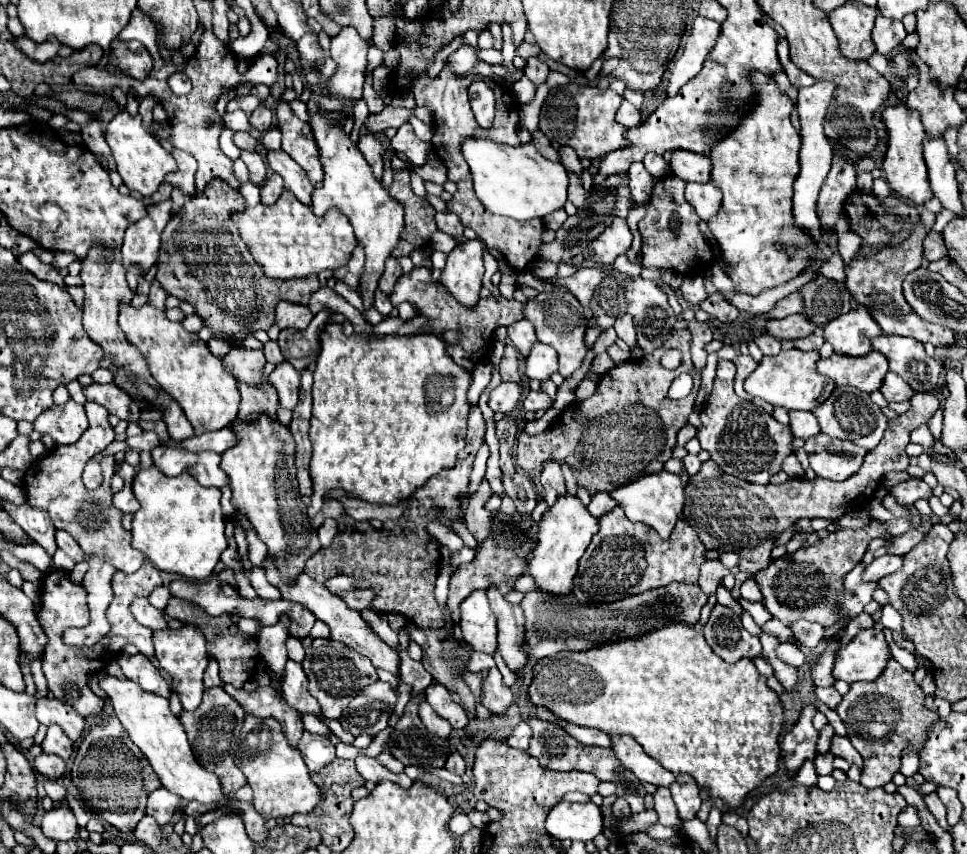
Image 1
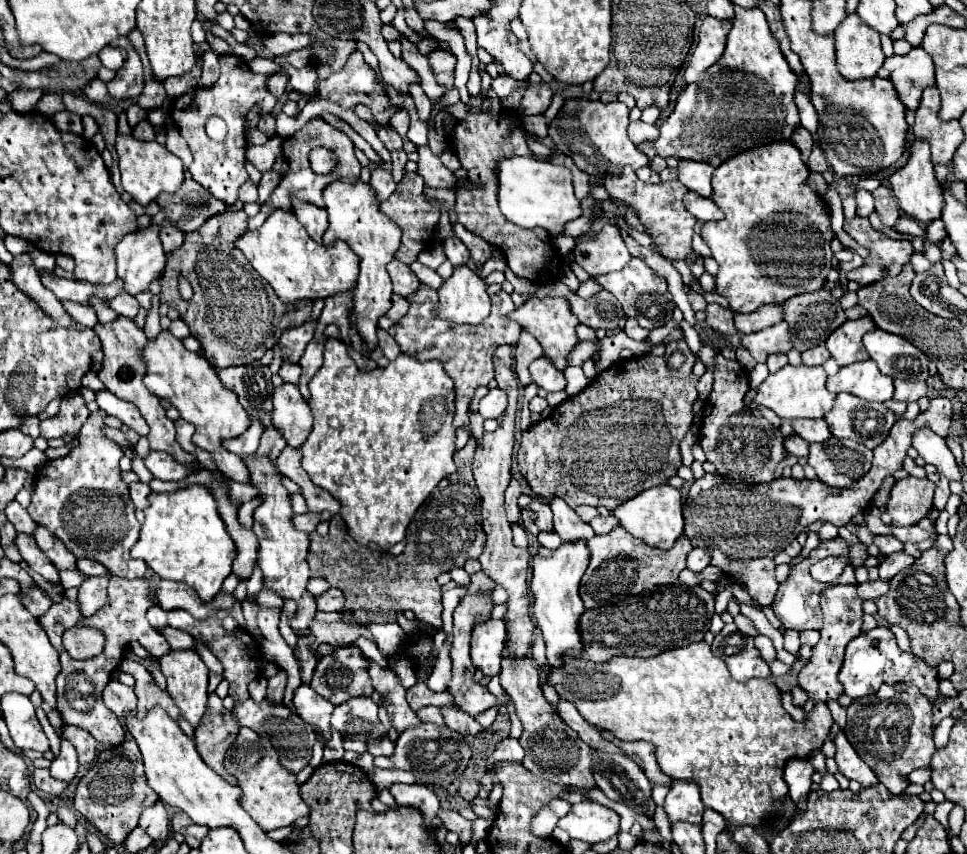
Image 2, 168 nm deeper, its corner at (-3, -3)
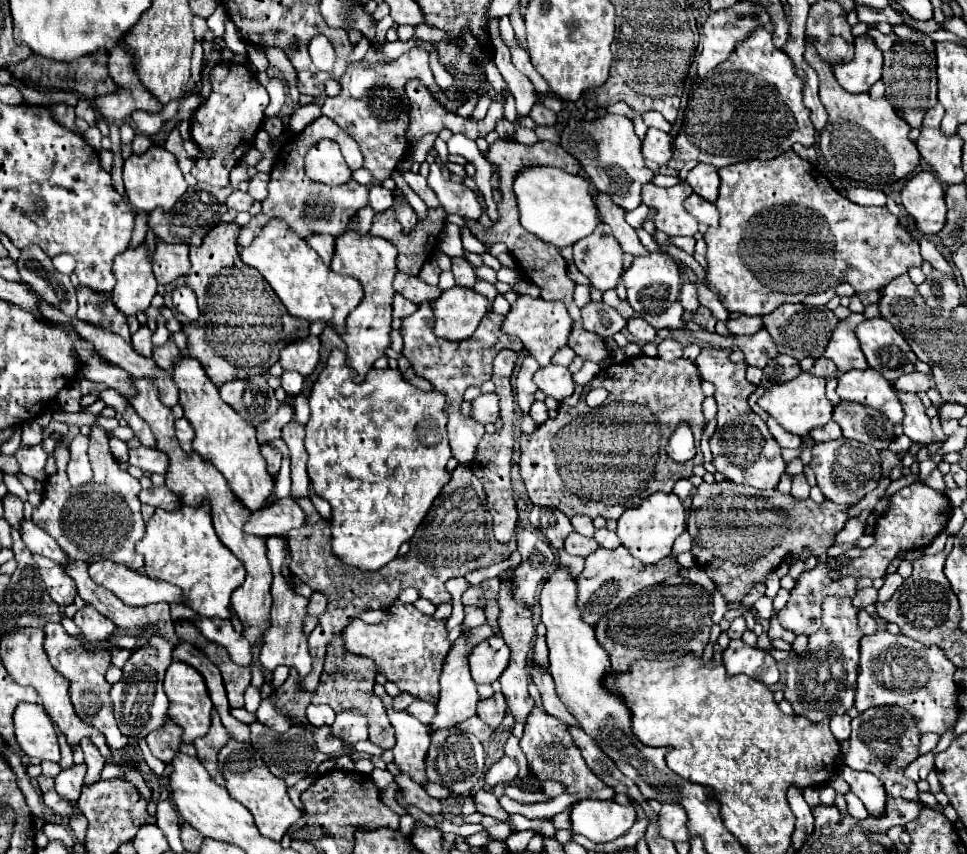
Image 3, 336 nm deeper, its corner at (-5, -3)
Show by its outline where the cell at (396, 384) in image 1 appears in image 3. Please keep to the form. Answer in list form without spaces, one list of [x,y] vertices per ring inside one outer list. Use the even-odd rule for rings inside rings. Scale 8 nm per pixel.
[[[333,350],[323,372],[319,374],[309,406],[311,418],[305,424],[305,448],[309,454],[307,474],[317,496],[331,504],[331,548],[337,558],[359,570],[379,570],[397,558],[403,542],[409,542],[433,500],[439,496],[451,474],[445,470],[451,458],[447,442],[447,416],[443,412],[443,394],[421,392],[407,384],[399,370],[375,370],[363,384],[355,384],[355,370],[345,364],[345,354]]]

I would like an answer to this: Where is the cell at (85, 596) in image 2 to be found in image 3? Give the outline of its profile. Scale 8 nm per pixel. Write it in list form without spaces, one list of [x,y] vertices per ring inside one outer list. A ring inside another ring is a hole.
[[[85,606],[73,616],[73,622],[79,628],[79,636],[87,642],[107,642],[111,636],[111,630],[115,630],[115,624],[99,614],[95,608]]]

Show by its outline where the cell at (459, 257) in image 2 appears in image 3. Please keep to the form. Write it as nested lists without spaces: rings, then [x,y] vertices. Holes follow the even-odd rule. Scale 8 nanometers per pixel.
[[[453,258],[453,274],[455,274],[455,282],[461,288],[473,288],[477,276],[471,268],[471,264],[463,258]]]

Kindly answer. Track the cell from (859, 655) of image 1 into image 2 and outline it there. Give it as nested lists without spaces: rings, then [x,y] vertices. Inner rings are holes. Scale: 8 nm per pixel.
[[[877,626],[869,632],[861,632],[857,638],[853,638],[847,644],[845,662],[843,662],[841,672],[839,672],[839,682],[845,686],[845,692],[851,698],[871,696],[879,690],[881,684],[897,684],[897,682],[907,682],[911,686],[917,686],[921,690],[921,694],[931,698],[931,702],[939,694],[937,668],[931,668],[923,660],[915,658],[913,654],[903,652],[897,646],[893,632],[885,626]]]

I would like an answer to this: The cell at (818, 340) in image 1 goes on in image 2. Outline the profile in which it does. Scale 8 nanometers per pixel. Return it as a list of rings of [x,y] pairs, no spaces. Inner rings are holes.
[[[819,344],[819,346],[815,346],[815,348],[805,350],[805,352],[801,354],[801,358],[803,358],[803,364],[809,364],[809,366],[821,366],[821,364],[829,358],[829,352],[827,352],[827,348],[825,348],[823,344]]]

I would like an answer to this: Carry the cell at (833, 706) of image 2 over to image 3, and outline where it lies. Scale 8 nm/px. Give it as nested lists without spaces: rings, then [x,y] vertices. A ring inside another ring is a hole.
[[[847,714],[845,716],[833,716],[831,718],[831,732],[839,742],[849,740],[849,736],[851,736],[851,718]]]

